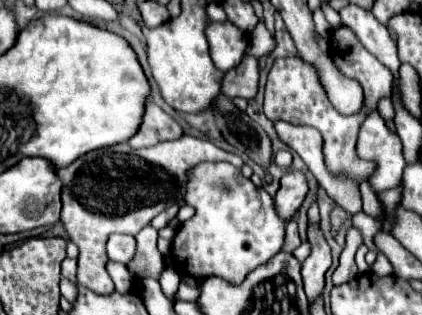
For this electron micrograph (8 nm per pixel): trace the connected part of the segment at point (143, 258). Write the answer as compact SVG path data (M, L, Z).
M148 224L144 230L136 234L138 248L134 258L128 262L128 272L132 274L134 280L142 280L142 276L152 276L158 280L162 270L166 268L164 256L156 248L156 238L158 230L152 224Z

